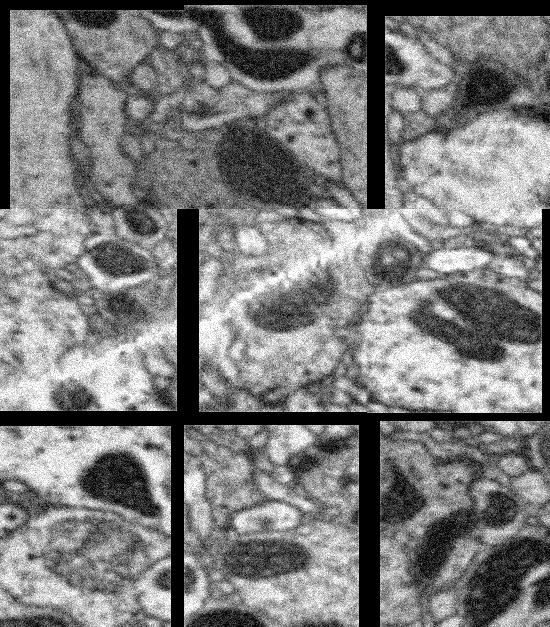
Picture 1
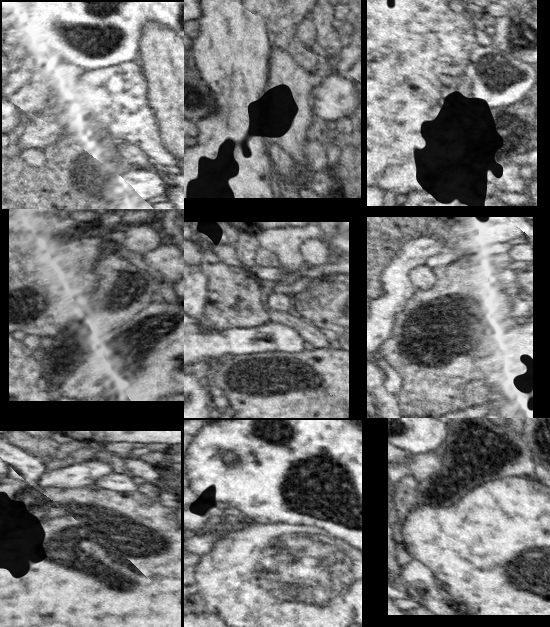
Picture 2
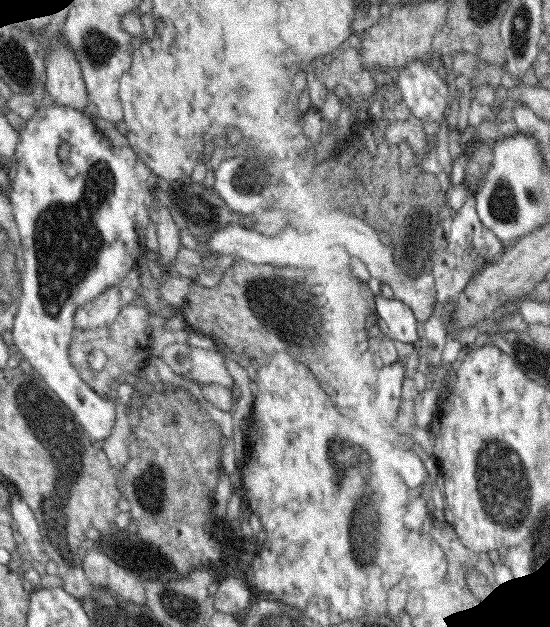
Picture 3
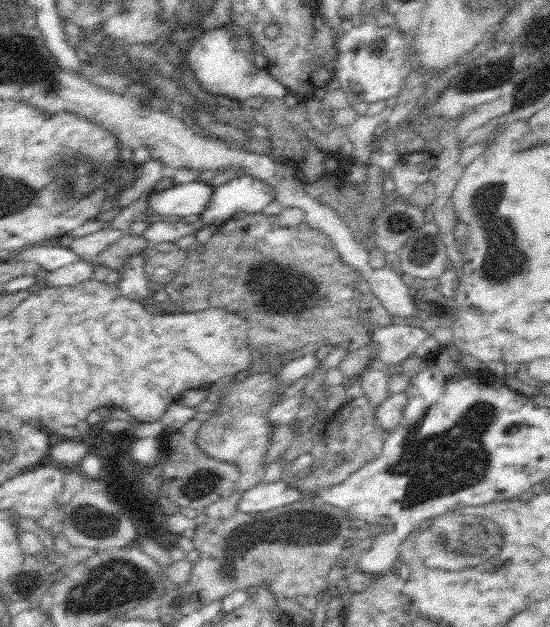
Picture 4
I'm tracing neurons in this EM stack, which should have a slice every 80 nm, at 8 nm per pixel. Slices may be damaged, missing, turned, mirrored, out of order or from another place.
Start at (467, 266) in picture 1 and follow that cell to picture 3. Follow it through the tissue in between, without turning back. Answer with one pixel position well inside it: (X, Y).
(411, 468)

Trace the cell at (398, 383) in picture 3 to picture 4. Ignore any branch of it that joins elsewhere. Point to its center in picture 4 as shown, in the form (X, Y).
(133, 286)

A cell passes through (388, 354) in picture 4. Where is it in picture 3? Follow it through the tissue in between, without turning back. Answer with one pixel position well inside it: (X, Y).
(168, 232)

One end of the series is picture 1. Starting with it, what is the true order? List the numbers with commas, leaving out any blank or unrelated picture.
1, 2, 3, 4

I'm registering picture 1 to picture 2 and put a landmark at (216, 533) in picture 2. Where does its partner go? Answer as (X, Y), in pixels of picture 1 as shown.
(7, 514)

